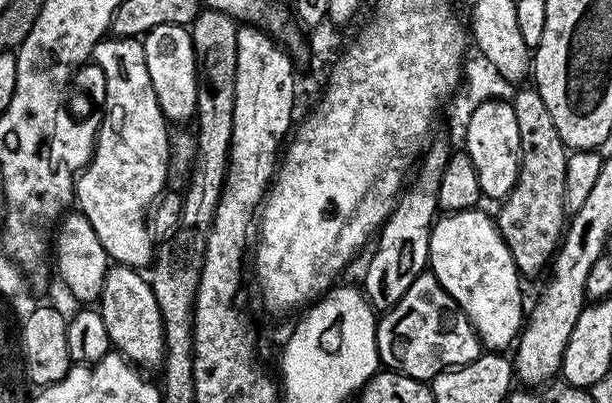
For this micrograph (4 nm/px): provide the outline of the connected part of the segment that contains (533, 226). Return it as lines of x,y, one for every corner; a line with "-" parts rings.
535,87
528,88
511,97
515,119
519,122
521,166
515,187
500,202
501,210
495,213
497,229
515,259
517,272
526,278
535,276
553,261
567,228
563,186
567,184
569,158
567,147
559,139
559,131
555,131
555,122
547,112
547,103
543,103

